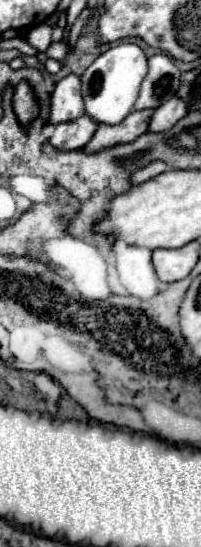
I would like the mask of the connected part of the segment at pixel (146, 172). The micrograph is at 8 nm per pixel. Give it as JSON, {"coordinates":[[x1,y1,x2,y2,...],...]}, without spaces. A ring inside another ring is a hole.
{"coordinates":[[150,162,150,164,142,166,142,168,138,168,136,172,132,172,130,174,130,182,132,184,142,184,142,182,166,172,166,170,170,170,170,166,166,162]]}

